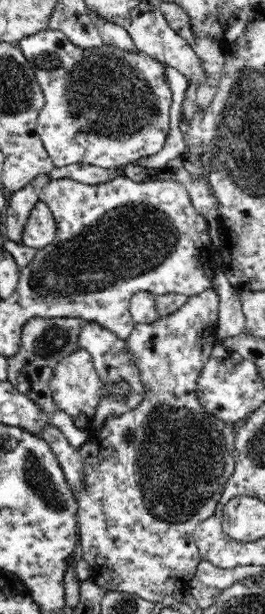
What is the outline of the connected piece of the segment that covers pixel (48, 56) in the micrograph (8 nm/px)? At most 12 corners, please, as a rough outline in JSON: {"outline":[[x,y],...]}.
{"outline":[[50,28],[18,47],[54,167],[138,167],[170,134],[167,64]]}

